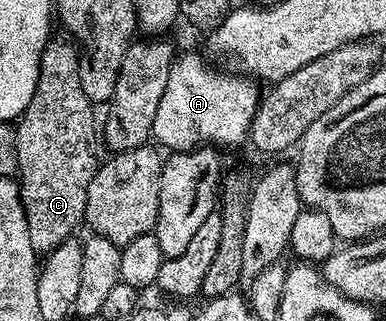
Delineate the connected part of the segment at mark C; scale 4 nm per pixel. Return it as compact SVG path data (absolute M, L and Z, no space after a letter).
M52 38L48 46L45 47L43 57L40 59L40 77L36 85L35 96L31 99L28 109L25 110L25 114L22 115L18 125L16 126L17 133L17 166L18 166L18 180L21 188L21 200L25 209L25 216L28 219L28 232L30 234L31 247L36 251L39 257L49 255L59 245L63 244L69 238L74 236L73 232L77 227L84 222L84 216L86 211L87 201L87 189L90 188L91 179L99 166L99 158L97 159L96 143L99 143L95 139L95 107L91 103L83 91L82 82L79 80L79 67L80 67L80 54L78 48L70 40Z

